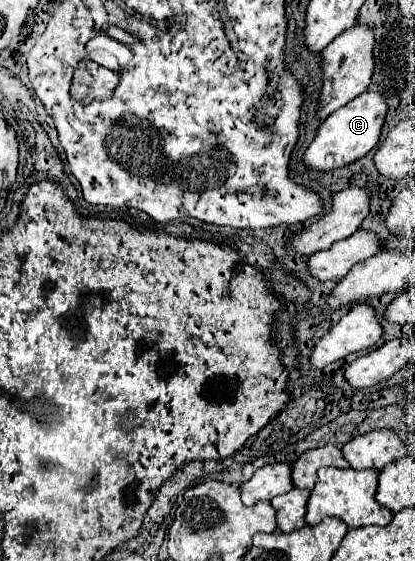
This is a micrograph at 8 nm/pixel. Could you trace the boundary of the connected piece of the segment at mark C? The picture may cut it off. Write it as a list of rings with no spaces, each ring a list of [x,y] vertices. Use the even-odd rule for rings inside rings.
[[[363,93],[343,105],[339,111],[331,113],[319,127],[315,139],[303,153],[303,163],[307,169],[315,171],[333,171],[339,167],[347,167],[353,161],[367,155],[379,141],[379,133],[385,121],[387,105],[385,97],[379,93]]]

